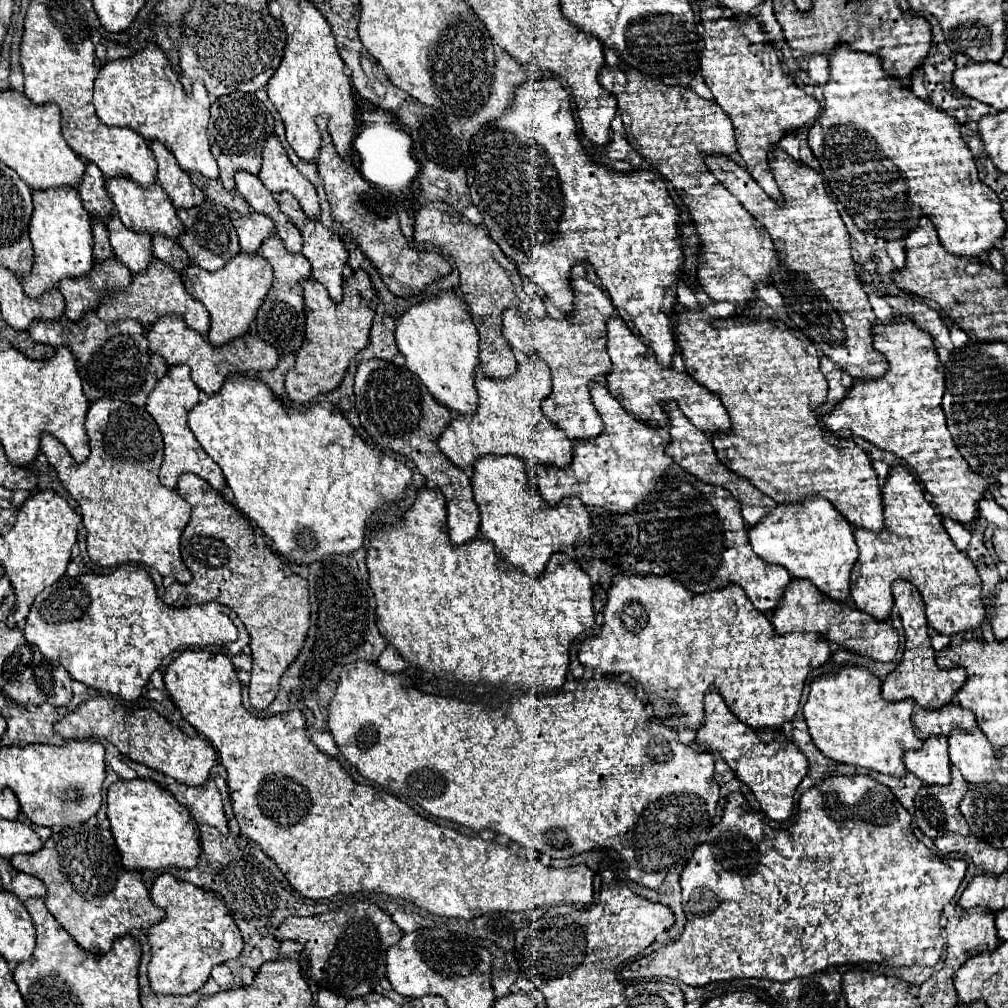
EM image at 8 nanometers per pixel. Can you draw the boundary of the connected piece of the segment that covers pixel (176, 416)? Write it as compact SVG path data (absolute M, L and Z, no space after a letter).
M180 364L180 366L168 368L166 376L162 376L162 380L158 380L158 384L154 386L154 390L150 392L150 396L146 400L146 410L154 416L158 428L162 432L162 440L164 440L164 460L162 460L158 478L166 488L174 488L180 474L194 472L200 478L204 478L206 482L210 482L210 486L214 490L222 492L222 486L226 480L224 480L220 466L200 448L198 440L194 438L192 430L186 424L188 410L192 410L198 404L198 394L200 394L200 390L190 378L190 368L186 364Z

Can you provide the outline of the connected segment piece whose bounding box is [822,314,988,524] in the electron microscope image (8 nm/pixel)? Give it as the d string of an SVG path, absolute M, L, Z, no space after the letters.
M900 314L894 320L886 320L886 322L878 320L872 332L874 332L872 334L874 348L882 352L888 360L886 374L880 378L872 378L872 380L854 380L850 390L836 404L836 408L822 416L822 422L826 424L826 428L830 428L840 438L860 436L872 442L874 446L900 456L906 462L906 466L910 466L918 474L920 484L932 496L932 502L936 502L942 516L952 518L962 524L970 524L976 518L976 512L978 512L976 504L978 500L982 500L984 492L988 490L988 482L982 476L978 476L978 472L970 470L968 462L962 458L962 454L954 446L952 436L946 428L946 418L940 406L942 394L944 394L944 366L938 358L932 336L920 330L914 324L914 320L908 318L906 314Z

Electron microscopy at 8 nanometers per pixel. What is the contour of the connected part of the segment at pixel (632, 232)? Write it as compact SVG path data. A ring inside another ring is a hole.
M532 78L526 80L524 84L520 84L514 90L514 96L506 108L506 112L496 118L492 124L486 124L484 128L480 128L480 132L476 132L476 136L472 136L470 142L470 166L466 172L466 182L468 182L468 190L472 196L472 204L480 210L482 214L482 224L488 226L488 234L490 238L500 246L500 250L512 258L518 266L520 272L524 272L526 276L530 276L544 292L546 296L566 314L572 310L572 290L570 290L570 268L574 262L578 260L588 260L594 268L596 274L600 276L604 288L608 290L612 304L616 310L622 310L622 320L626 320L626 326L646 342L646 346L650 346L658 358L660 366L670 366L672 364L672 356L676 352L676 340L674 340L674 328L672 328L672 316L674 316L674 304L676 304L676 276L680 274L680 266L684 262L684 254L680 248L680 236L678 236L678 208L672 202L664 180L660 178L660 174L652 172L652 170L634 170L634 172L616 172L610 170L606 166L596 164L588 152L584 150L580 138L578 138L578 128L570 110L570 96L568 90L564 90L564 86L556 80L556 78Z

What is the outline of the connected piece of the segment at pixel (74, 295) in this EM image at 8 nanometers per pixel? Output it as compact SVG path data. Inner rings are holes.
M112 256L112 260L94 262L92 276L84 276L84 280L64 280L64 284L60 284L58 290L66 300L64 314L70 320L80 320L88 310L96 310L106 290L122 290L130 278L130 270L116 256Z

